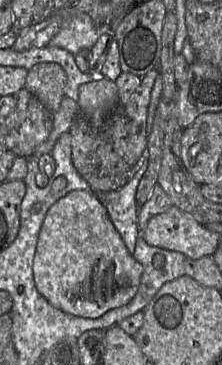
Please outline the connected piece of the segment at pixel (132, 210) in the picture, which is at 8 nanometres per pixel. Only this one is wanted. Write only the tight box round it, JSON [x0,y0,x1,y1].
[95,148,147,253]

